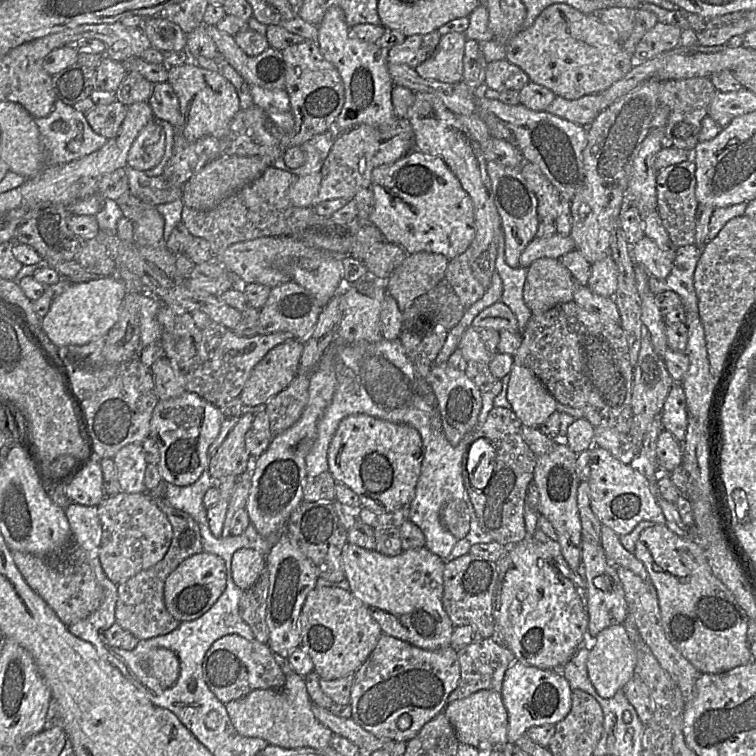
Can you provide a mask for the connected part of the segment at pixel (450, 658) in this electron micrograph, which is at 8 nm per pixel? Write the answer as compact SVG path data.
M382 634L367 660L354 673L351 688L351 718L379 739L408 742L421 728L447 705L449 694L460 680L460 664L457 649L452 645L426 650L393 636Z

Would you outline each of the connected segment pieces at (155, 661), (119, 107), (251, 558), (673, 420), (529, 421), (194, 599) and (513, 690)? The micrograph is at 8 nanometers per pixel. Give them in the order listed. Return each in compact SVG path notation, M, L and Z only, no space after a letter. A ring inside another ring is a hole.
M156 648L145 656L145 667L164 687L171 687L180 673L179 658L167 648Z
M119 101L95 105L85 114L92 129L99 135L112 138L119 130L127 113L127 107Z
M240 548L233 554L232 579L242 590L254 585L265 569L266 555L253 548Z
M674 382L660 413L664 430L673 434L680 443L685 441L688 424L686 396L681 383Z
M514 364L509 373L507 400L522 425L539 428L556 409L557 401L527 367Z
M202 551L182 563L167 577L164 602L169 613L178 621L192 621L207 612L225 591L227 571L225 561L218 555Z
M515 660L507 669L502 683L502 701L508 714L507 743L515 743L534 726L557 724L571 710L572 688L562 672L541 669Z

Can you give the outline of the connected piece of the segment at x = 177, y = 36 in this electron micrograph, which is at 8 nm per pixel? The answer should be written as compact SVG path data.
M160 16L145 18L141 30L154 47L162 52L181 51L186 47L186 34L175 23Z

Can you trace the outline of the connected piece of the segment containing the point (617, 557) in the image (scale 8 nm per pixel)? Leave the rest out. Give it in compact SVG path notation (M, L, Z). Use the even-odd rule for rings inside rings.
M602 525L600 537L604 552L612 564L623 566L634 572L645 582L650 582L649 574L644 564L633 553L623 547L618 534L611 528Z

